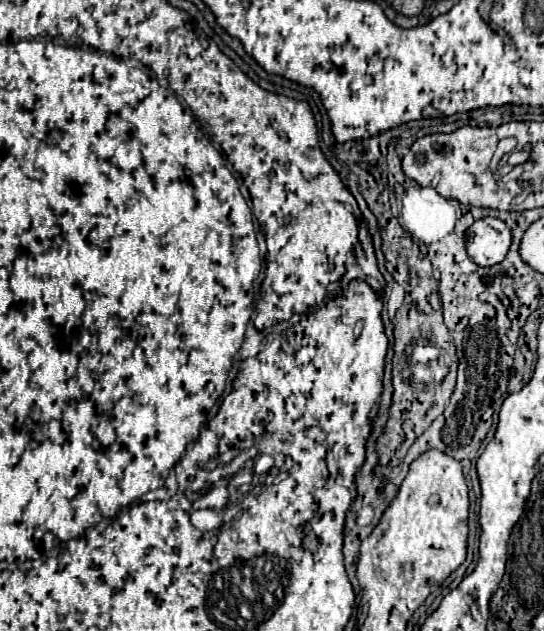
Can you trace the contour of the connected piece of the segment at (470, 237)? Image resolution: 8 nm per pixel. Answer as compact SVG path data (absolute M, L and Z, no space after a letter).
M480 218L466 230L466 252L478 266L502 262L510 244L510 230L500 218Z

